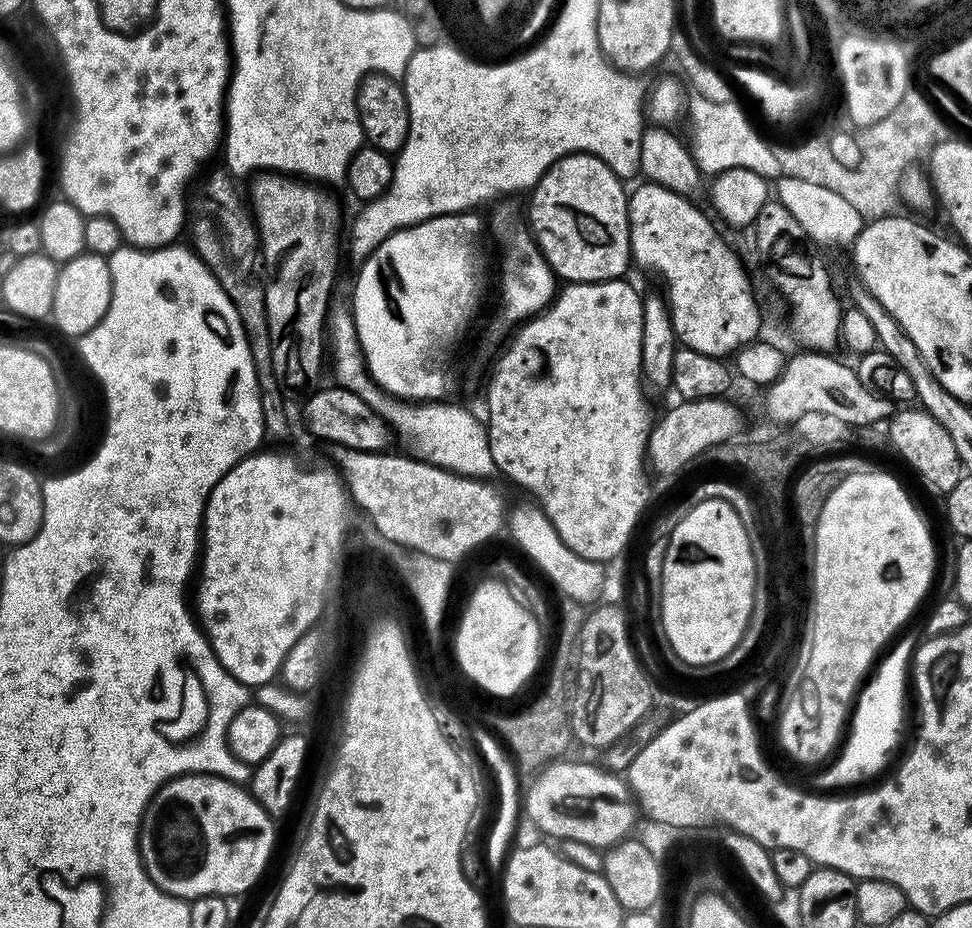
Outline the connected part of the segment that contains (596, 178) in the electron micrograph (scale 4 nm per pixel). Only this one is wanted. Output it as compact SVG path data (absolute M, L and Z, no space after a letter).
M576 152L572 156L563 156L558 163L550 166L550 170L546 170L546 174L539 180L536 187L531 189L531 196L532 205L526 208L526 219L531 227L532 237L536 239L536 245L542 250L546 262L552 267L552 271L556 273L561 281L571 282L573 284L596 284L600 280L618 280L625 275L624 271L627 270L628 264L630 268L630 261L632 260L630 222L628 221L629 193L626 191L625 181L619 180L614 174L614 170L610 170L610 166L606 166L606 162L602 162L589 152Z

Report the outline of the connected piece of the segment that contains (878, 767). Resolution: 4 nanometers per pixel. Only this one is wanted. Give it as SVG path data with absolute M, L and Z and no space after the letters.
M916 596L916 604L908 608L910 613L906 625L907 632L909 631L908 637L901 644L893 643L883 653L882 659L875 665L874 671L867 677L863 687L859 689L850 727L831 761L833 764L829 768L819 769L821 772L816 784L820 788L817 789L836 790L839 789L836 788L839 784L856 784L859 780L870 779L871 776L879 777L885 771L884 763L887 762L888 755L895 750L896 743L900 740L900 731L904 728L904 679L910 676L912 653L925 631L926 617L930 612L928 603L925 596Z

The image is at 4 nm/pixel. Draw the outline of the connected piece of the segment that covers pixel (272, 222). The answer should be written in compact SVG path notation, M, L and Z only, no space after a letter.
M259 173L252 181L250 188L250 211L256 222L256 230L260 234L260 254L263 263L272 273L267 273L264 293L266 294L266 318L268 319L268 329L270 330L270 342L272 343L272 365L276 381L280 387L280 393L289 401L303 401L315 392L321 383L320 371L324 368L324 340L326 344L326 321L330 316L330 305L328 299L332 296L332 287L336 284L336 263L340 260L340 248L342 252L342 240L340 244L340 208L336 205L336 200L331 196L331 191L319 185L299 180L281 173Z

